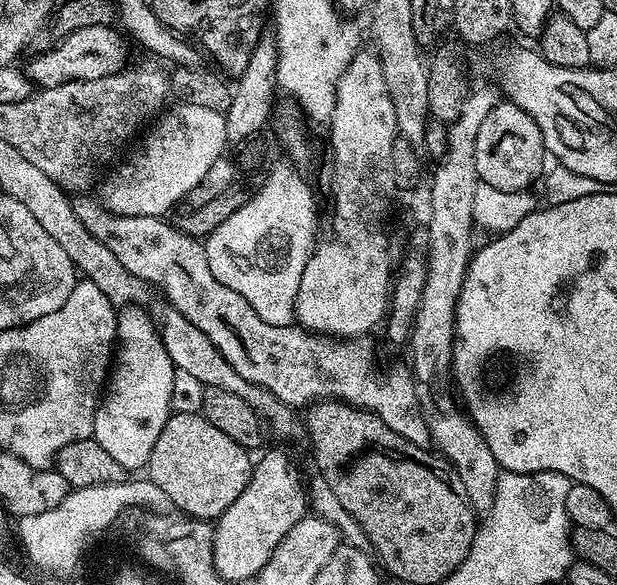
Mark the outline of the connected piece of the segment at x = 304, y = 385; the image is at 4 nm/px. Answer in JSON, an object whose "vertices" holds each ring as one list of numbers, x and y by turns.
{"vertices":[[95,195,76,196,71,206,77,219,85,223,85,231,89,231,93,239,105,243,105,247,109,247,109,251,117,255,117,263,121,263,121,267,125,267,129,275,141,279,148,286,156,285,167,296,166,304,185,315,185,319,189,319,189,323,193,323,193,327,197,327,197,331,201,331,205,339,209,339,213,347,217,347,217,351,225,355,229,367,233,367,233,371,237,371,241,379,259,385,262,389,268,389,278,401,292,407,307,407,320,399,334,399,347,405,356,405,358,409,368,409,377,414,390,429,397,431,397,435,409,439,409,443,421,446,428,444,427,418,423,416,419,396,415,390,415,374,406,364,395,365,392,369,379,373,378,367,375,366,375,345,370,341,370,336,340,339,322,333,310,333,295,323,265,323,265,319,261,319,253,311,253,307,249,307,249,303,245,303,245,299,237,295,237,291,232,291,225,287,225,283,217,283,217,279,213,279,213,271,209,271,207,246,200,238,182,233,170,220,167,221,163,217,110,213]]}

